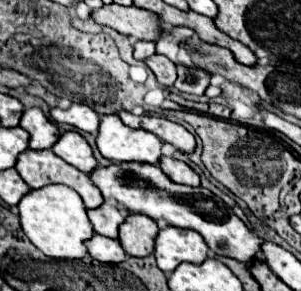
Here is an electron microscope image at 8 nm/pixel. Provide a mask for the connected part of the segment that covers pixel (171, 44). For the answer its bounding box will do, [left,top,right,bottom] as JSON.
[156,27,195,65]

